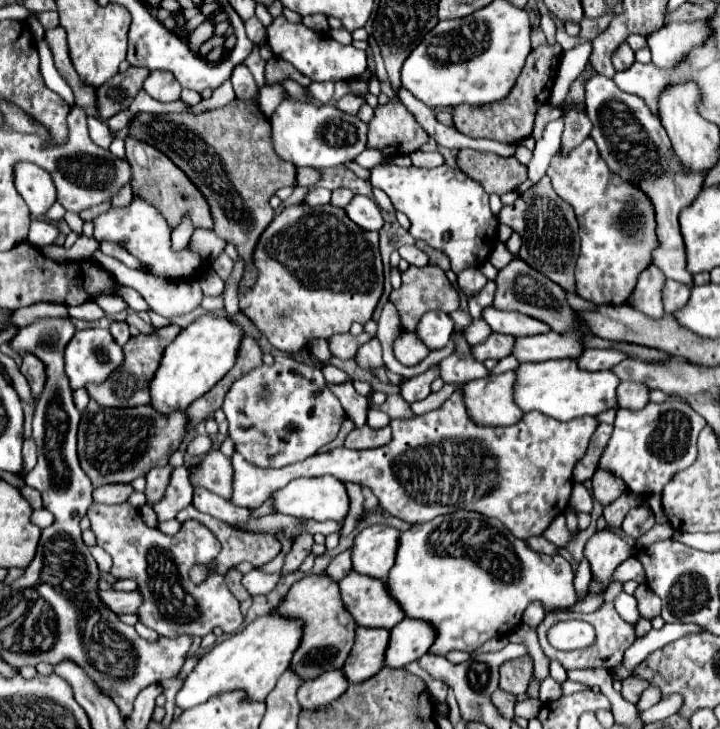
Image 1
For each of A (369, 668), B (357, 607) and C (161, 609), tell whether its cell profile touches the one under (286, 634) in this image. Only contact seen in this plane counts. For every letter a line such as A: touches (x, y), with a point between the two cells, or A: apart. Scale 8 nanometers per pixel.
A: apart
B: apart
C: touches (234, 632)

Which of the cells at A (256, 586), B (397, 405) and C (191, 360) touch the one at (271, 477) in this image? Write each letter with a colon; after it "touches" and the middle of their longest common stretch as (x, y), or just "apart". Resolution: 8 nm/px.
A: apart
B: touches (403, 418)
C: apart

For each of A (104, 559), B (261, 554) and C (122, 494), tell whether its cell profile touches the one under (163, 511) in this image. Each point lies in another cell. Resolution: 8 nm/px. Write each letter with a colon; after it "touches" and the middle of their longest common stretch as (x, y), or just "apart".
A: apart
B: touches (182, 508)
C: apart

